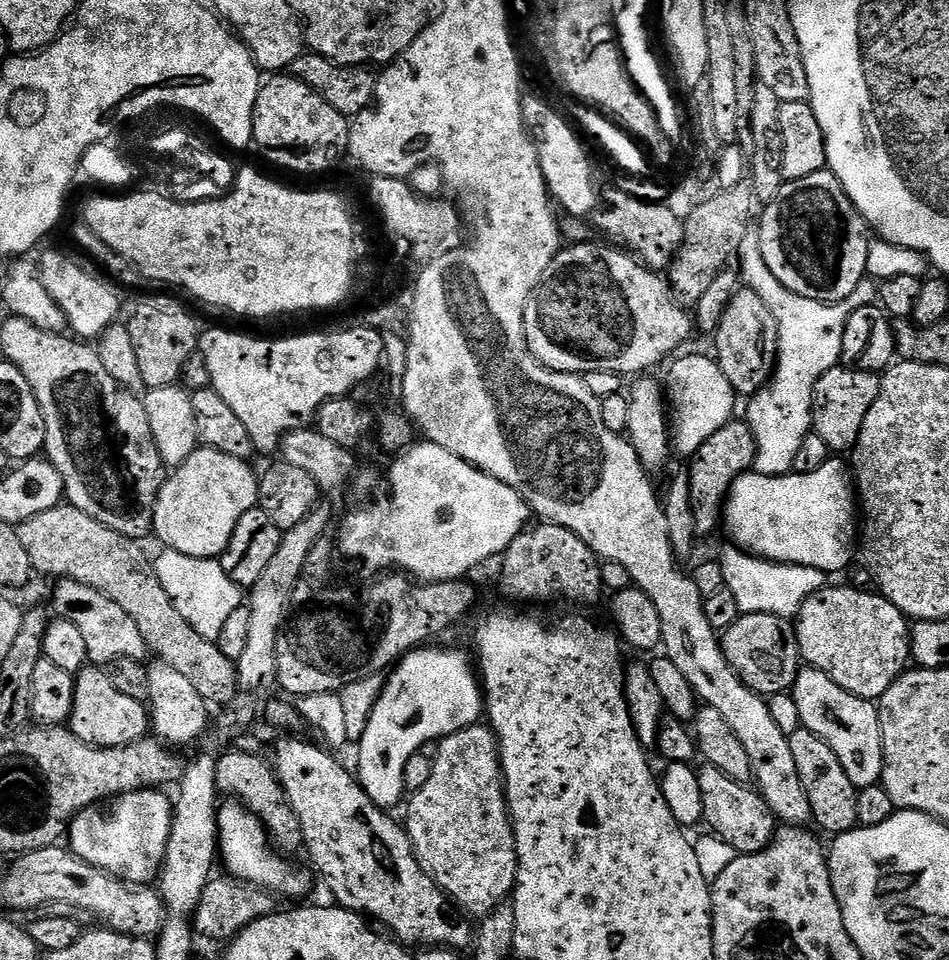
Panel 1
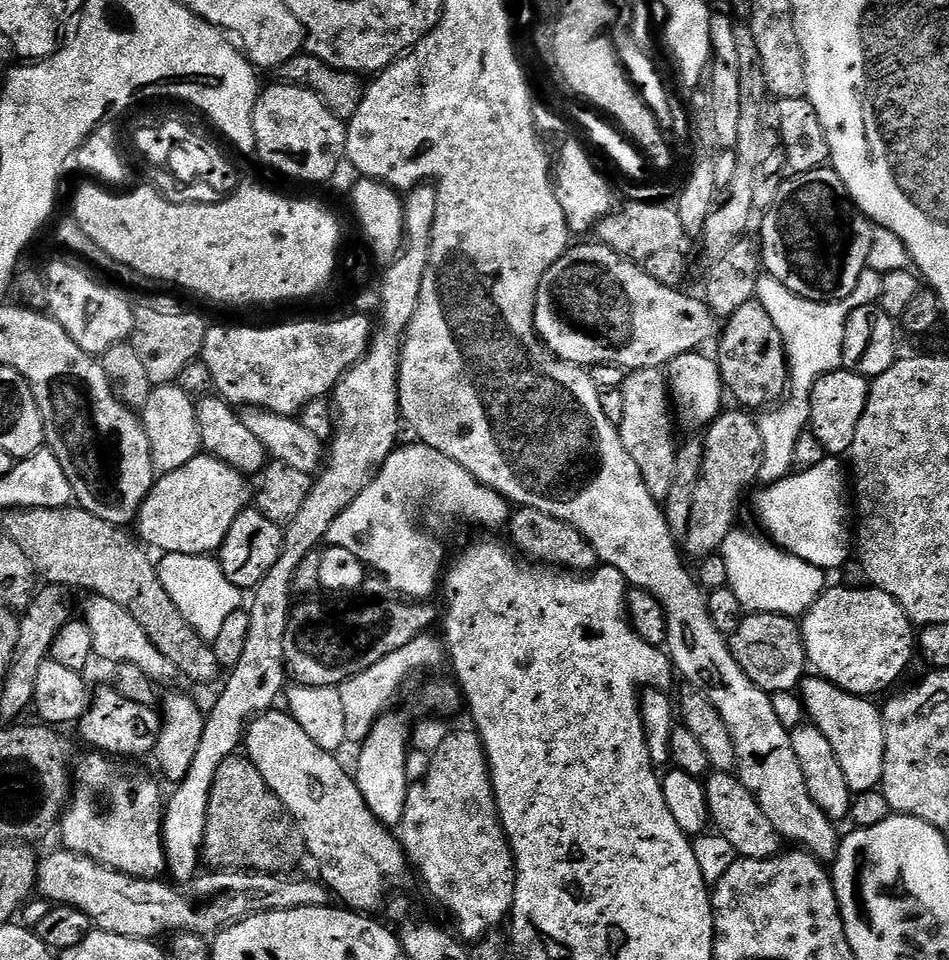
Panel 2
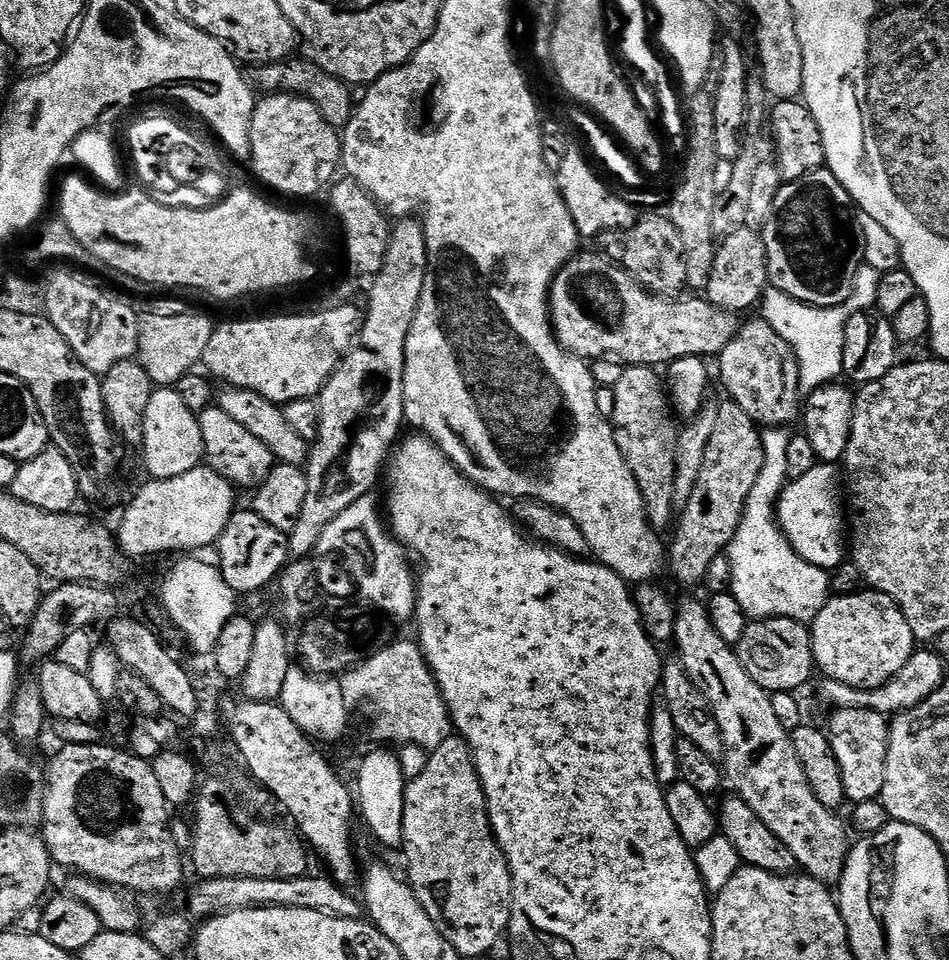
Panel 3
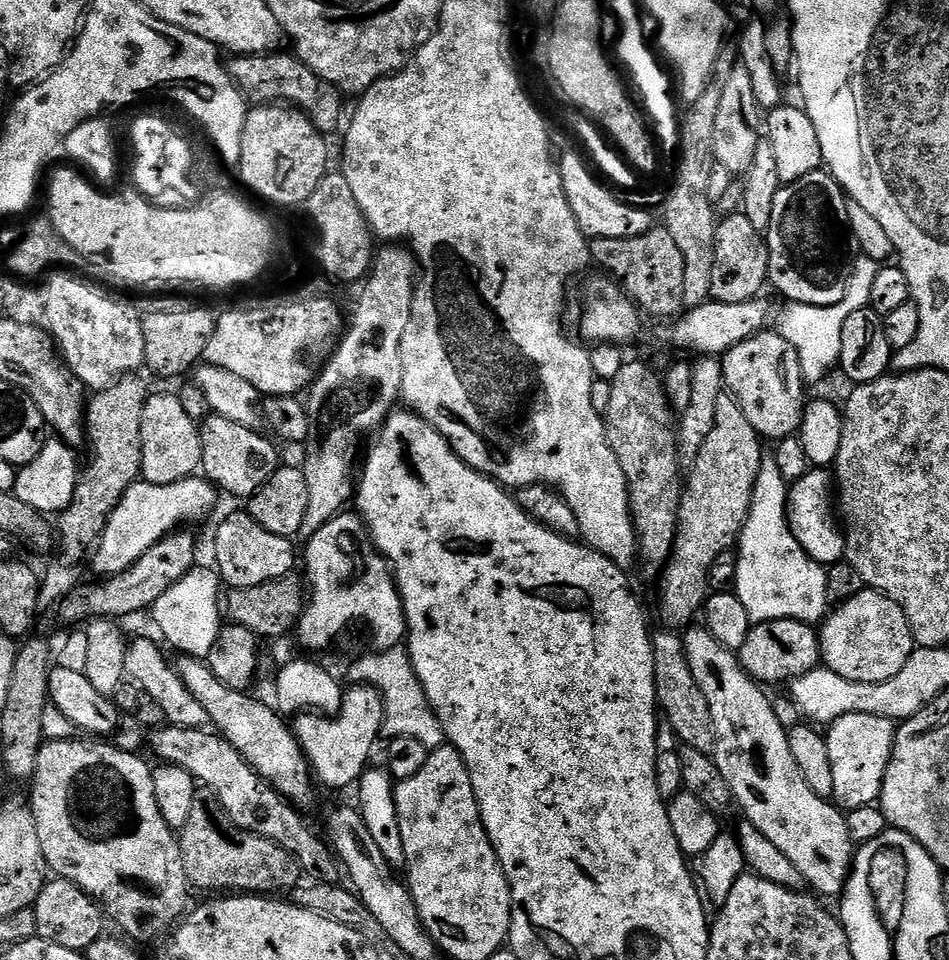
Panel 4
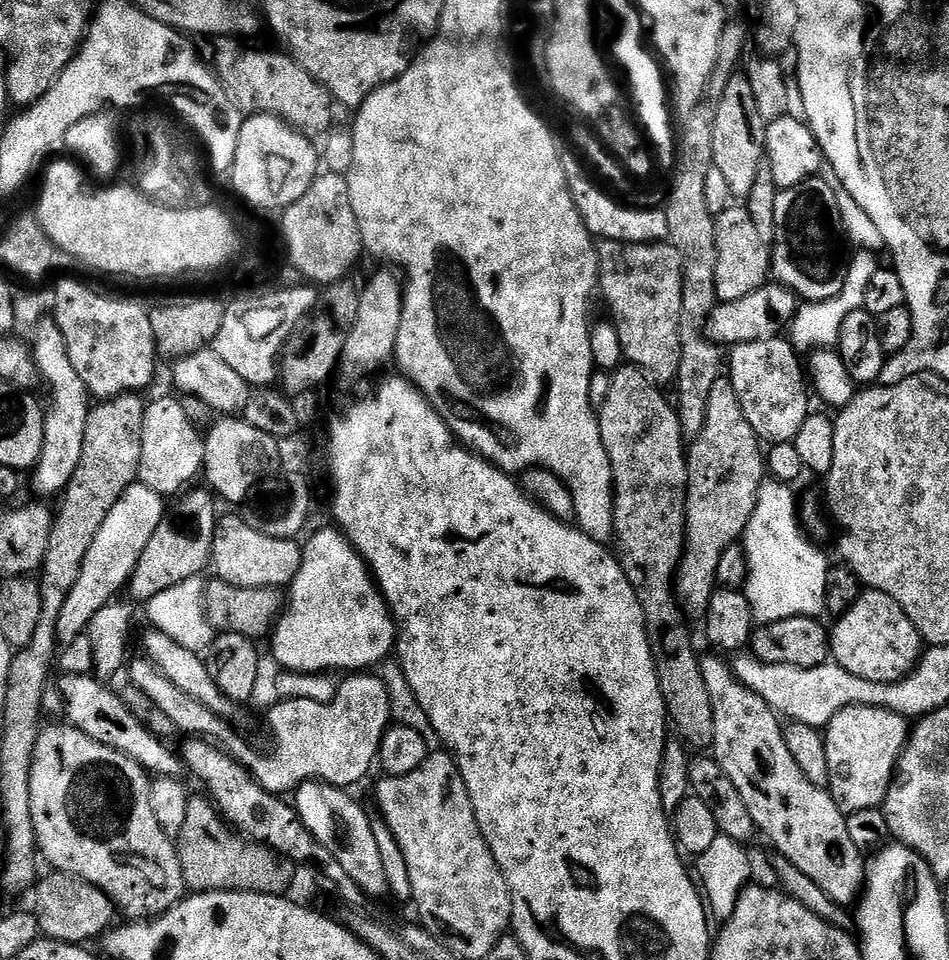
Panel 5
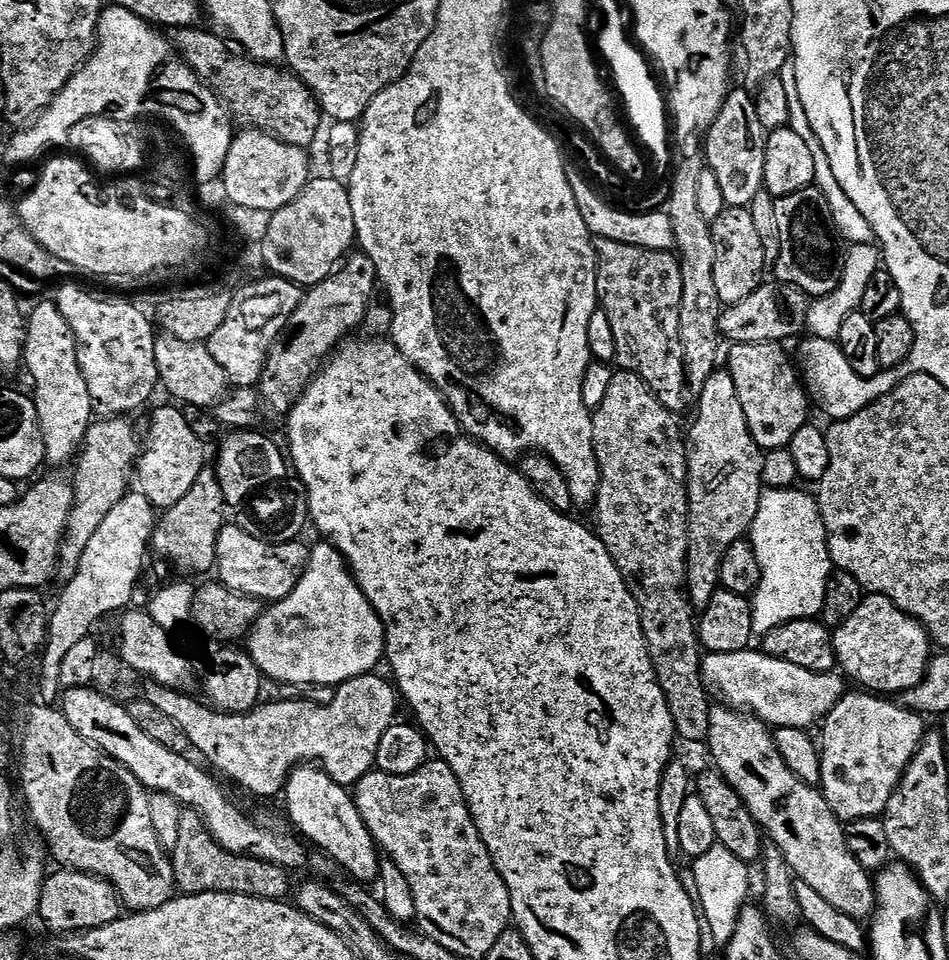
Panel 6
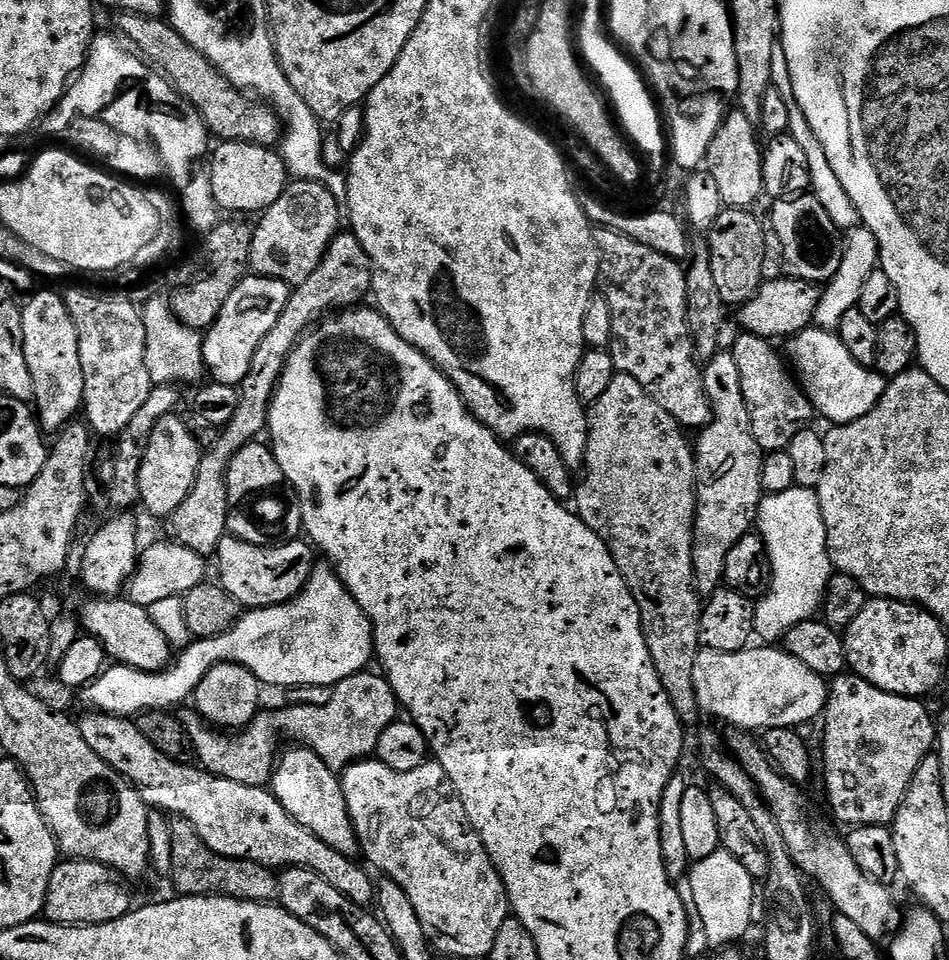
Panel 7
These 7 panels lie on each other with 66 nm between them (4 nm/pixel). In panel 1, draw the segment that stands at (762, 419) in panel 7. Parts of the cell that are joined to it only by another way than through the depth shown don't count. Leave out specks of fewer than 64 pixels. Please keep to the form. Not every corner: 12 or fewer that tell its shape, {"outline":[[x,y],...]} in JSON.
{"outline":[[746,286],[714,333],[715,359],[741,397],[768,387],[778,326]]}

